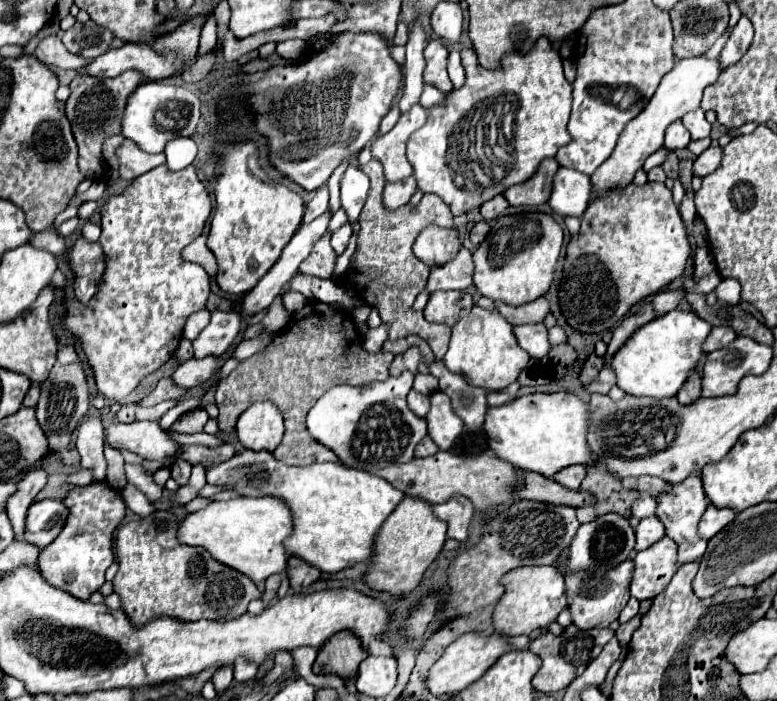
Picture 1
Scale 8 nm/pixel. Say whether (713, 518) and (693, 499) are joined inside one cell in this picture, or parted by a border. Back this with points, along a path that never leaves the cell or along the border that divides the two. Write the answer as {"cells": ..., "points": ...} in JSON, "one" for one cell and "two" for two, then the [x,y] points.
{"cells":"two","points":[[708,541],[703,540],[699,536],[698,525],[701,521],[701,518],[703,517],[703,514],[705,513],[705,510],[707,510],[709,502]]}

